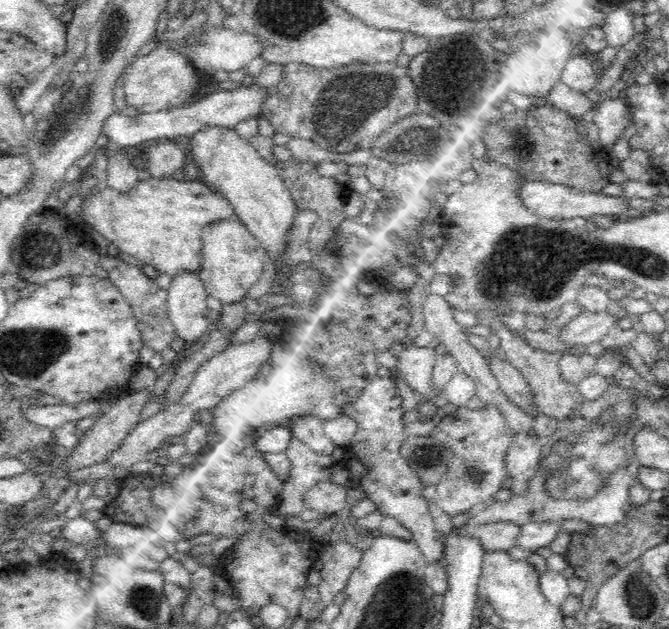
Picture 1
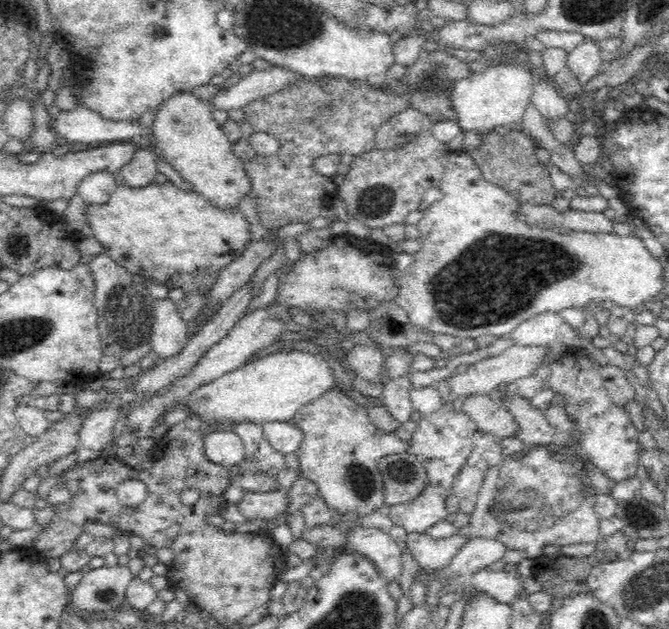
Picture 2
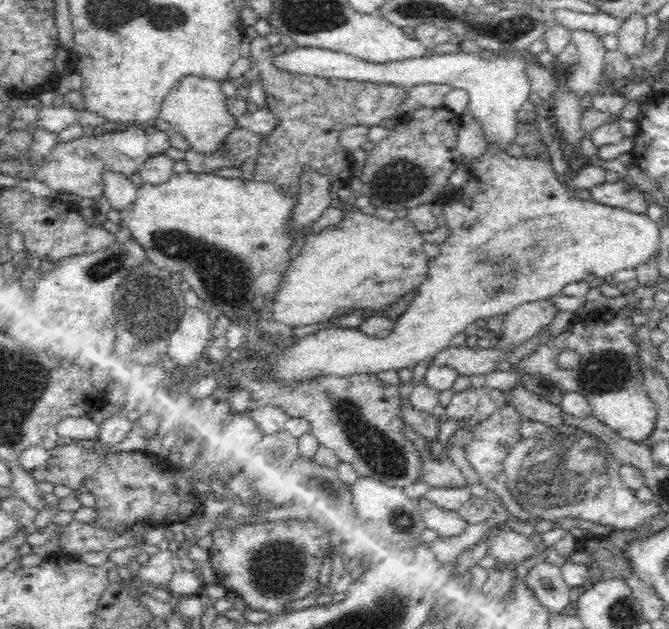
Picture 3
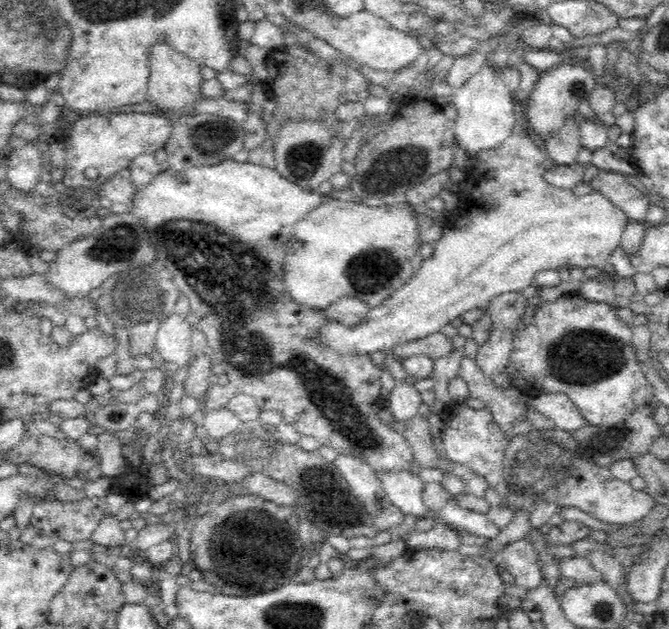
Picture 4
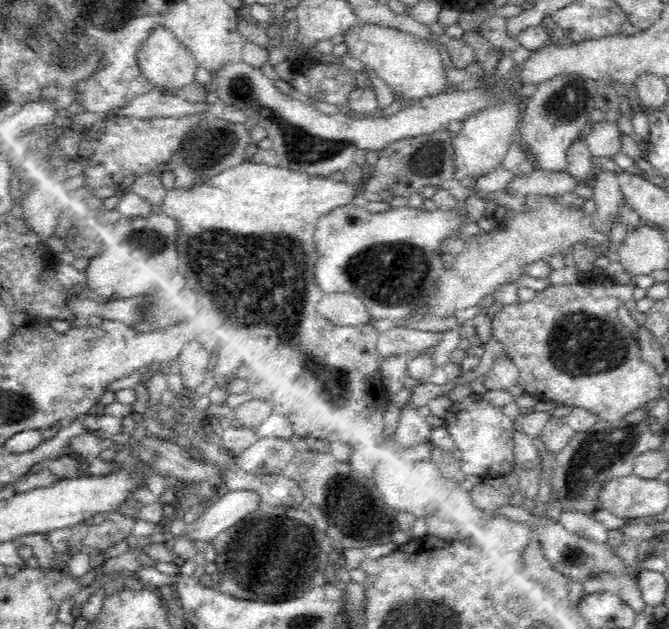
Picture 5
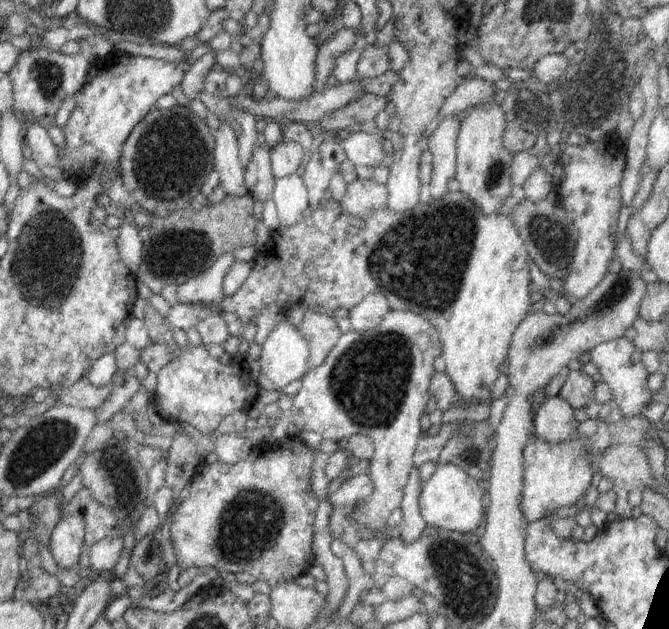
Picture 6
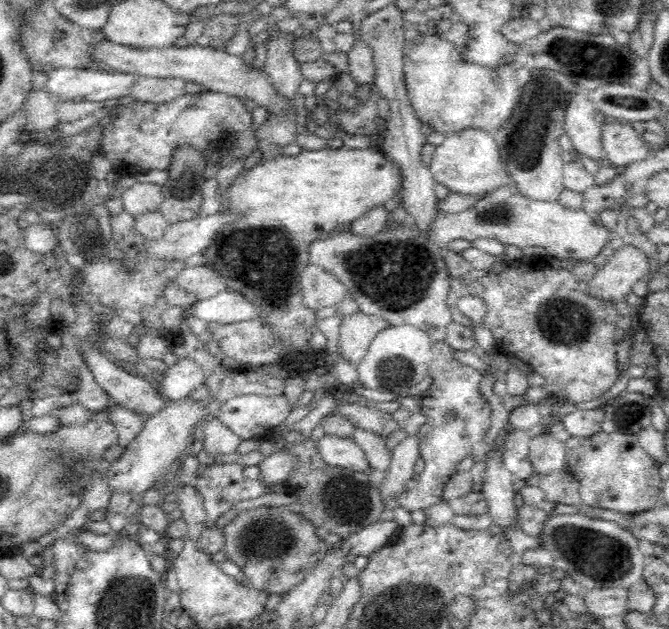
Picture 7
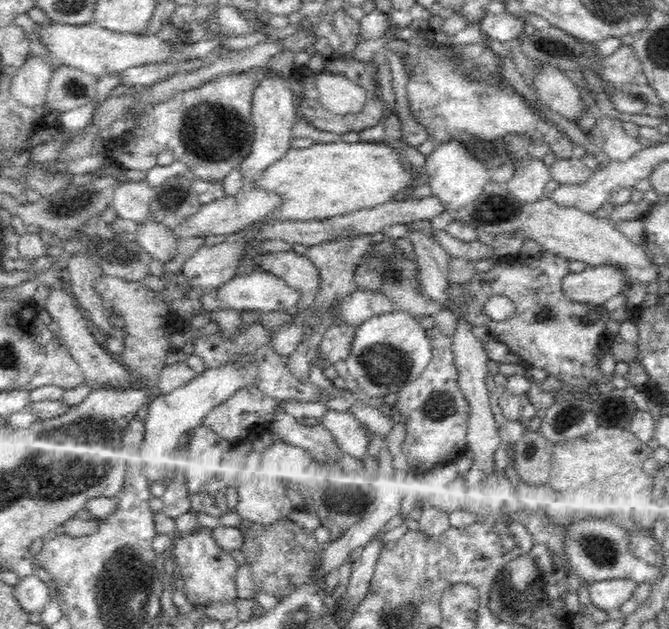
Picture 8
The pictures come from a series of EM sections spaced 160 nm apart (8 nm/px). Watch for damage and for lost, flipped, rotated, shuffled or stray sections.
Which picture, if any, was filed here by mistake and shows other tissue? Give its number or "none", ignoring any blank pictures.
none

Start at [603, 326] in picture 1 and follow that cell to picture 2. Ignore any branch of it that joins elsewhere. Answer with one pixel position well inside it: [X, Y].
[485, 377]

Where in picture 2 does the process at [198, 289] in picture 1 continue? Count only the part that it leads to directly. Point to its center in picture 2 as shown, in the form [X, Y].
[170, 332]

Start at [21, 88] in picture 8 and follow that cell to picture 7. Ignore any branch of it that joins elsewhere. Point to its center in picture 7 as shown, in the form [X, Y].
[41, 115]

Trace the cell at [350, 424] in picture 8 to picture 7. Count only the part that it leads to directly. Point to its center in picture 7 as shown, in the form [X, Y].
[379, 456]

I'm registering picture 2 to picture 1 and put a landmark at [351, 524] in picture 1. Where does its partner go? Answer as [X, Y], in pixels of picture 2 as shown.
[313, 539]

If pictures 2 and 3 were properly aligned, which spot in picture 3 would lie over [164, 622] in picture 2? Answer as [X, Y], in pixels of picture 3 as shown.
[206, 619]

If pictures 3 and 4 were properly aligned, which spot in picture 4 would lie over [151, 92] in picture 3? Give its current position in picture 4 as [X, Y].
[143, 83]

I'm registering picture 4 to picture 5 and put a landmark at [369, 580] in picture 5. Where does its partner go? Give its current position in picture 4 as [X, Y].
[346, 567]

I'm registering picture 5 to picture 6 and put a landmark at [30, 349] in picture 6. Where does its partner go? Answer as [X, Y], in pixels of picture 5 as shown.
[501, 606]

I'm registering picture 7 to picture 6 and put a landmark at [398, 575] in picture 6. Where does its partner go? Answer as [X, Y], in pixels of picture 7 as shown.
[567, 176]

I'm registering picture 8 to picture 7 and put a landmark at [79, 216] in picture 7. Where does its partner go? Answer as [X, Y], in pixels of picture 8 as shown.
[74, 216]

